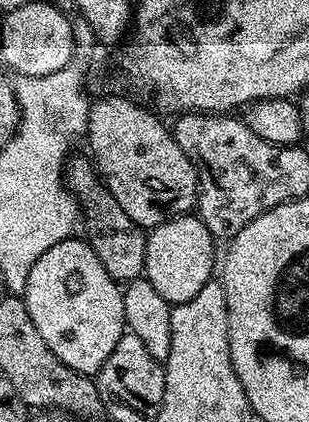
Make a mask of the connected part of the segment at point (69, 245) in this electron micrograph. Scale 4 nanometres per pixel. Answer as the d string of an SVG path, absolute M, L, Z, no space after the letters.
M72 236L61 244L53 244L53 248L49 248L49 252L45 252L45 256L41 256L37 264L33 264L27 289L21 297L27 303L27 311L33 324L37 324L37 332L41 332L45 344L53 348L53 356L57 356L57 360L69 364L69 368L77 372L95 376L105 360L109 360L113 348L117 348L117 340L121 340L127 321L120 283L111 278L109 272L105 272L105 264L97 260L93 248L86 241L79 239L78 242L77 239L78 237Z

